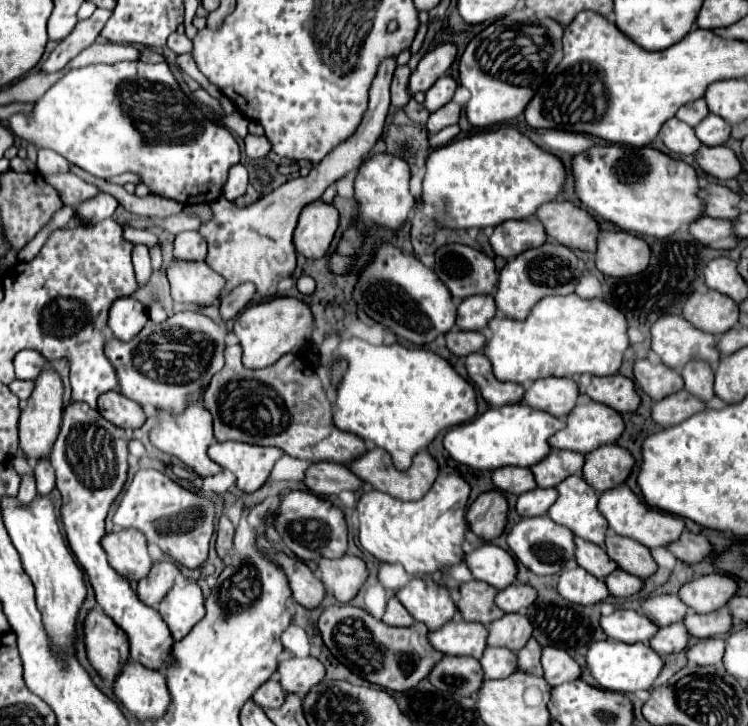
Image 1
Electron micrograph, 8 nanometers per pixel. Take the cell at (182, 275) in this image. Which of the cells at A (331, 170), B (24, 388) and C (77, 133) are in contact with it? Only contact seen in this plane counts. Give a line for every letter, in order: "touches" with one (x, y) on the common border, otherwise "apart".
A: touches (218, 274)
B: apart
C: apart

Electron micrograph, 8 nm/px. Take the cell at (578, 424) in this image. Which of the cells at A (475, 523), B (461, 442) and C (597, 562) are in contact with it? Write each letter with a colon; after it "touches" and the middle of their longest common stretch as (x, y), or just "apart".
A: apart
B: touches (555, 432)
C: apart

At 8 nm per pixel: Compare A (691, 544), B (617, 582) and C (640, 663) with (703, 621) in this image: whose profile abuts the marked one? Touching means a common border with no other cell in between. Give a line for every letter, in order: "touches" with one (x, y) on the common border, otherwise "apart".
A: apart
B: apart
C: apart

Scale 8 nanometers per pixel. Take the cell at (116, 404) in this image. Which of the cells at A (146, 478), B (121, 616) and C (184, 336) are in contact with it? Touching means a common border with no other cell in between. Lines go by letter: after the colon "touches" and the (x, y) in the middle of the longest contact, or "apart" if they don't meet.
A: apart
B: touches (111, 422)
C: touches (131, 399)

